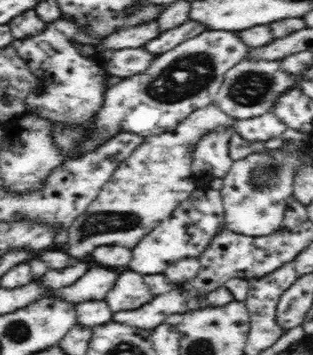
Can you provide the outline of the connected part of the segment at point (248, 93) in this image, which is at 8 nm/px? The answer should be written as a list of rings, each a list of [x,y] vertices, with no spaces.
[[[246,58],[241,60],[225,73],[225,79],[213,104],[237,120],[251,119],[271,111],[281,93],[285,93],[297,83],[295,75],[283,71],[281,64],[281,59],[277,61],[257,61]]]

